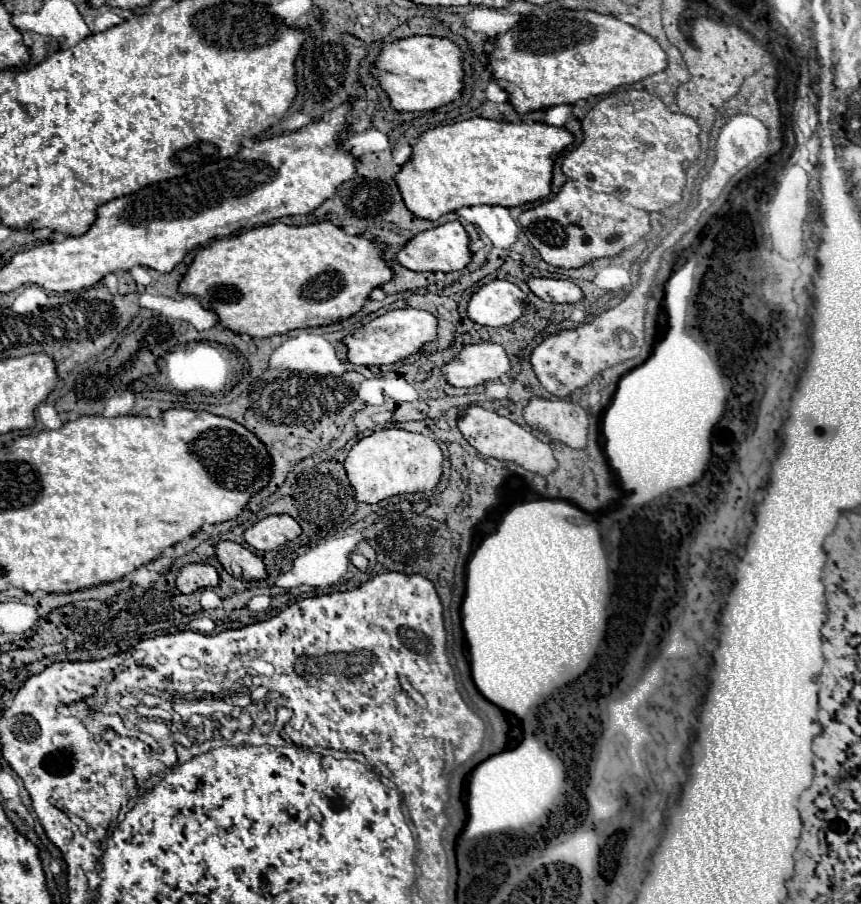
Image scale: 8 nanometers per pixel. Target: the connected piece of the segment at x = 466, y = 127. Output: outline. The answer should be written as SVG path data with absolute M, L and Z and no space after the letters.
M475 117L423 133L413 145L411 161L401 167L395 181L407 209L431 221L465 205L529 205L551 193L555 159L571 143L573 135L563 127Z

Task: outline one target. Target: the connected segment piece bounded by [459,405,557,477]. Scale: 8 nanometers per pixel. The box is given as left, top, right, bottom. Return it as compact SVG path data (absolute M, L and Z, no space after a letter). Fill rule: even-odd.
M477 405L467 407L463 417L459 417L459 431L483 457L495 457L501 461L517 463L523 469L527 469L535 475L541 475L541 477L547 477L547 475L557 471L557 461L555 461L553 451L547 443L539 441L529 431L525 431L521 425L509 421L507 417L497 415L495 411L487 411L487 409L477 407Z

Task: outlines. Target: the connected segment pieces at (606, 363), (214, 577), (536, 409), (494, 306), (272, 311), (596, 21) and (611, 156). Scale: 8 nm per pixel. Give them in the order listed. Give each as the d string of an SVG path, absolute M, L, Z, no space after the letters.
M645 271L641 275L641 285L633 287L631 293L613 309L601 313L591 323L577 329L559 331L557 335L545 339L533 353L531 365L539 383L555 397L567 397L573 391L585 387L597 373L617 363L623 363L639 355L645 337L645 307L651 289L653 273Z
M191 563L179 571L179 577L175 583L181 593L193 593L203 587L217 587L221 583L221 577L219 577L217 569L211 565Z
M535 397L523 409L523 417L531 429L541 431L553 441L561 441L573 449L583 449L587 443L587 413L577 403Z
M503 279L489 281L469 301L469 317L479 325L503 327L517 321L527 307L527 293Z
M275 221L199 249L179 291L207 297L221 325L239 335L273 337L355 315L375 287L393 279L383 253L383 243L347 235L329 221L301 227Z
M589 9L551 11L539 17L529 15L515 29L509 29L505 35L497 35L493 43L495 51L489 55L489 63L495 81L509 93L509 103L513 103L517 113L531 113L563 103L571 105L579 99L607 95L621 85L637 83L649 75L665 71L667 67L667 55L653 37L613 15L597 15Z
M619 91L603 101L599 101L583 119L583 131L585 139L583 143L571 151L563 159L563 173L569 179L581 181L589 189L605 191L605 193L617 193L617 197L637 209L643 209L647 213L667 209L681 201L687 177L685 177L685 165L689 161L695 161L701 151L699 123L685 115L685 113L673 113L667 109L667 105L647 91Z

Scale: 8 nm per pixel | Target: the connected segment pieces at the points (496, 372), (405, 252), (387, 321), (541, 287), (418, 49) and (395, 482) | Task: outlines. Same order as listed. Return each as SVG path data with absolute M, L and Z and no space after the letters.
M497 343L465 345L461 353L443 367L447 381L453 387L477 387L497 381L511 369L505 349Z
M451 221L445 225L439 225L435 229L427 229L423 233L419 233L419 237L413 237L397 255L397 261L413 271L443 271L443 273L451 273L451 271L459 271L463 267L467 267L471 263L471 249L469 249L469 235L463 229L463 225L459 221Z
M395 309L387 311L385 315L373 319L361 331L351 333L343 339L349 351L349 361L355 365L385 365L385 363L399 363L413 353L417 353L423 345L437 339L437 317L429 311L421 309Z
M529 279L527 285L537 297L551 303L579 303L585 299L583 291L567 279Z
M409 37L383 45L373 73L397 111L433 111L457 101L465 89L463 51L447 37Z
M393 427L375 431L353 445L349 457L345 459L345 471L351 487L355 489L357 501L379 503L395 495L433 491L443 475L443 451L437 441L421 433L409 433L405 429Z

